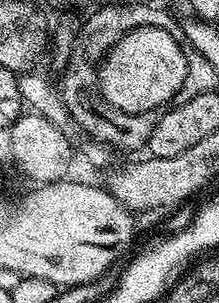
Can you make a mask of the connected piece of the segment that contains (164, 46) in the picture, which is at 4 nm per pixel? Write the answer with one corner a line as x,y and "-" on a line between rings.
159,27
136,28
112,46
114,52
131,52
129,60
129,113
147,113
156,111
159,106
164,107
175,94
176,96
182,91
185,78
190,75
188,66
188,51
181,48
182,43
172,35
173,32
168,29

